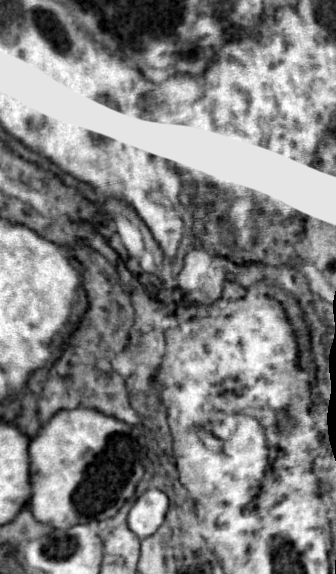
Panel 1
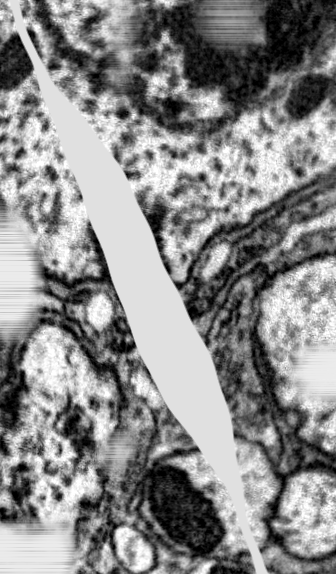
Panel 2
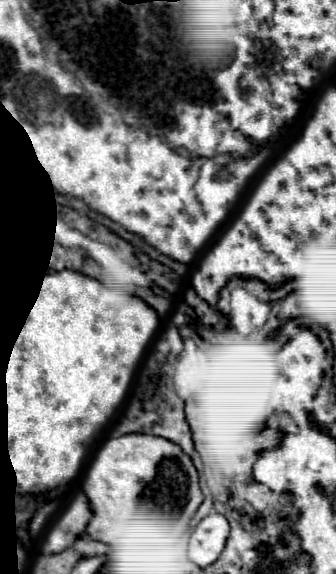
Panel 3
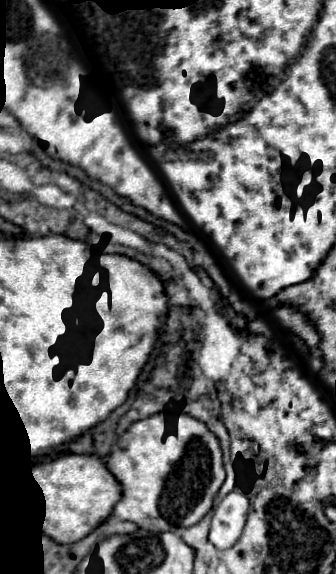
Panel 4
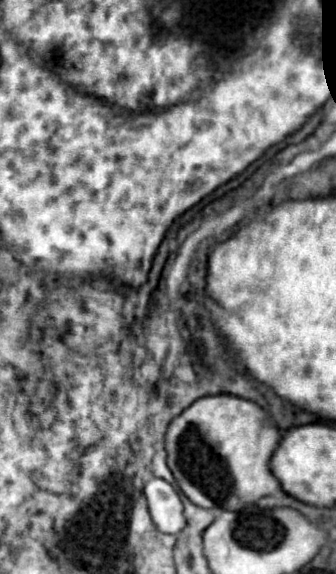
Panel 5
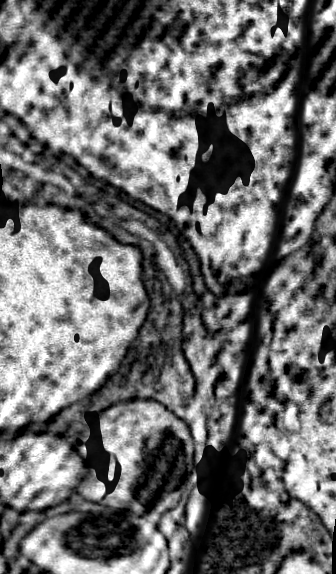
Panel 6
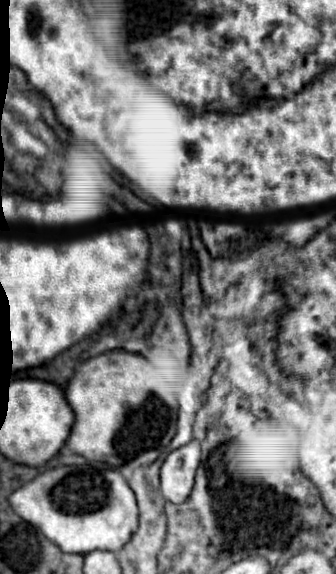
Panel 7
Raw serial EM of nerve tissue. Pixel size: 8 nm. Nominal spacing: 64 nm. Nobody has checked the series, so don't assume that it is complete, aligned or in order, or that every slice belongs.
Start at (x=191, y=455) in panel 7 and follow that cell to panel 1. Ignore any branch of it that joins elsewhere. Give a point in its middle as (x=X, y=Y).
(x=150, y=511)

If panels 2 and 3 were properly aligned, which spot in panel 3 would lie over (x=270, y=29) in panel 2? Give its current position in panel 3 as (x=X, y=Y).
(x=127, y=50)

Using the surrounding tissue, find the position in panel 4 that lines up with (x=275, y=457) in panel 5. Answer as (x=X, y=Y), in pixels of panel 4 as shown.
(x=117, y=482)

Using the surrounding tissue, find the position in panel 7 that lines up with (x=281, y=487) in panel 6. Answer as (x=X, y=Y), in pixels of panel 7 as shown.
(x=296, y=464)

